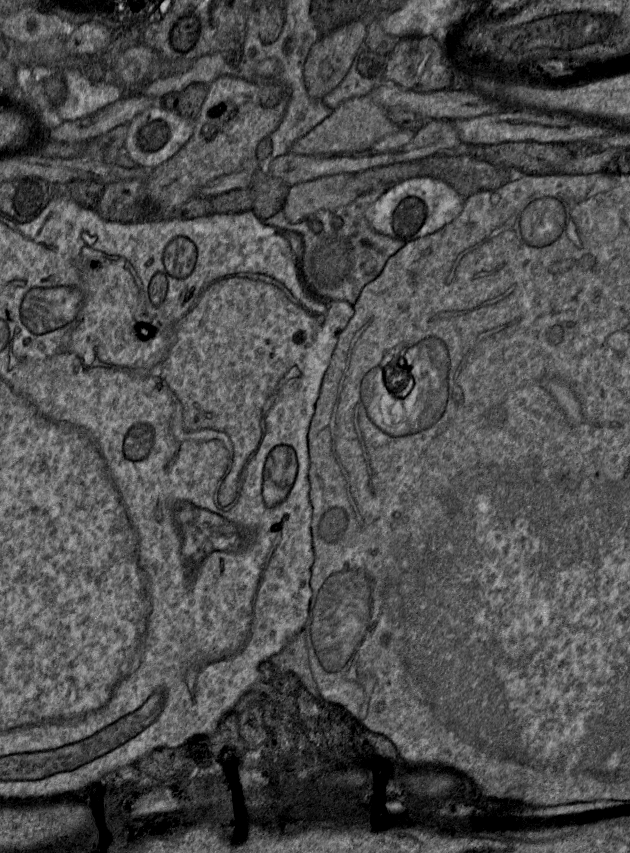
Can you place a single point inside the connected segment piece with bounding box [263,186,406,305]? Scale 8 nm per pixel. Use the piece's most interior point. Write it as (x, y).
(348, 254)

